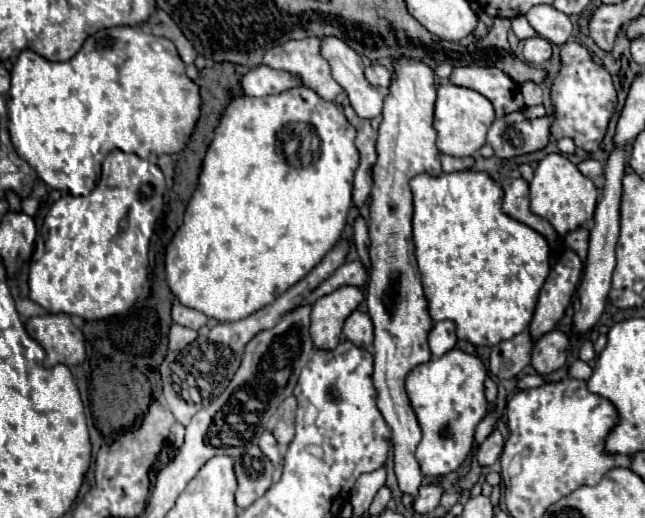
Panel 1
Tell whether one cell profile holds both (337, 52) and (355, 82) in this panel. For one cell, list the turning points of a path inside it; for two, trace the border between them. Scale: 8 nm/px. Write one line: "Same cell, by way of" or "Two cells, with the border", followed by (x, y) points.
Same cell, by way of (357, 74)

